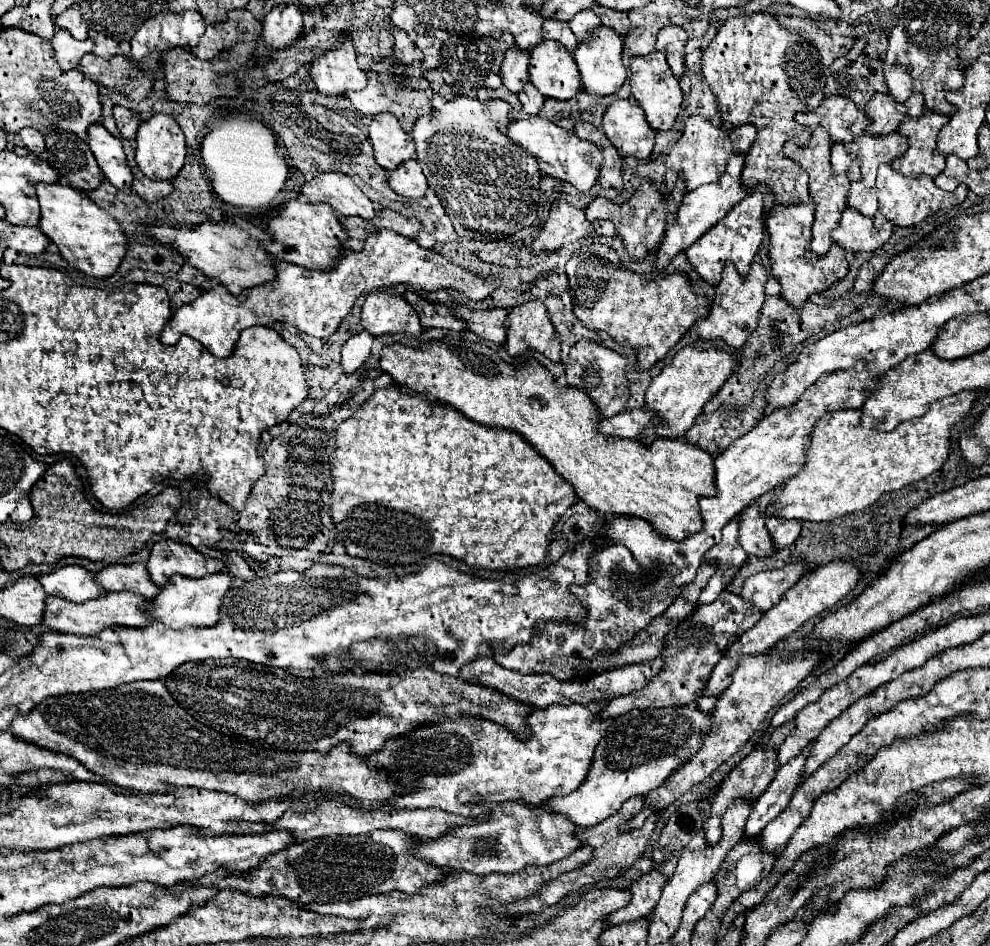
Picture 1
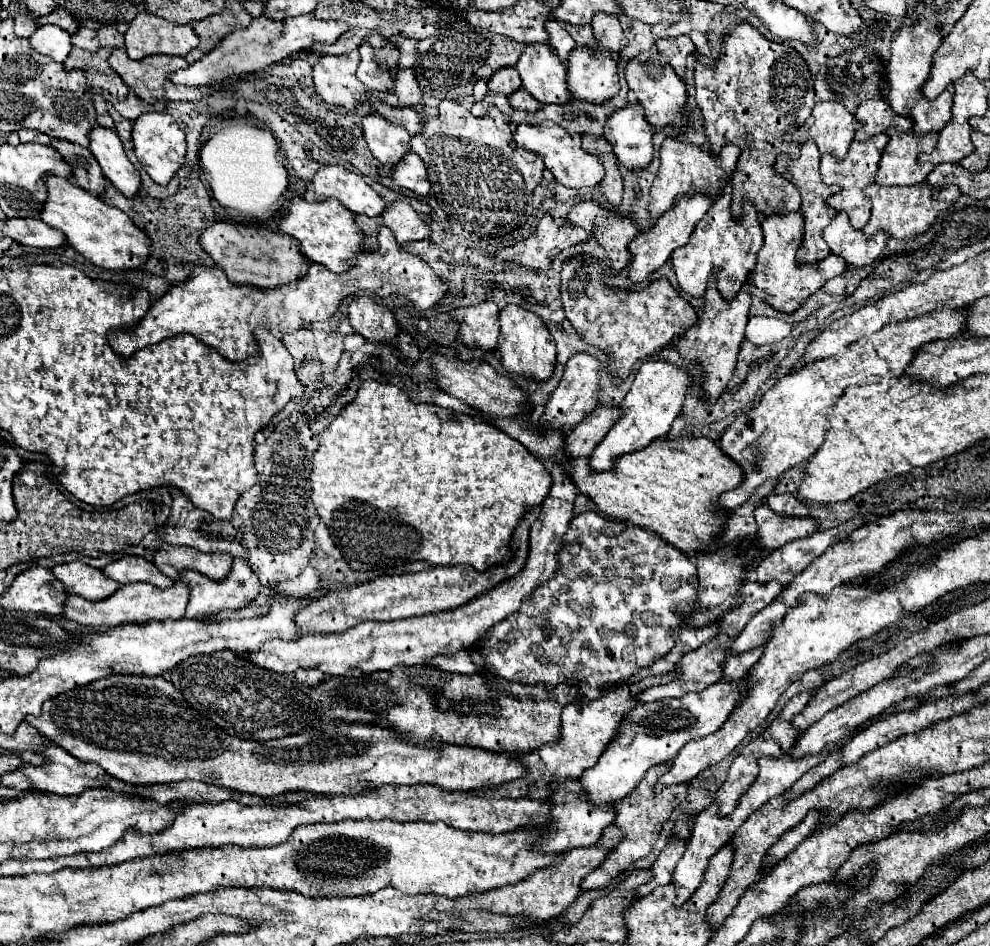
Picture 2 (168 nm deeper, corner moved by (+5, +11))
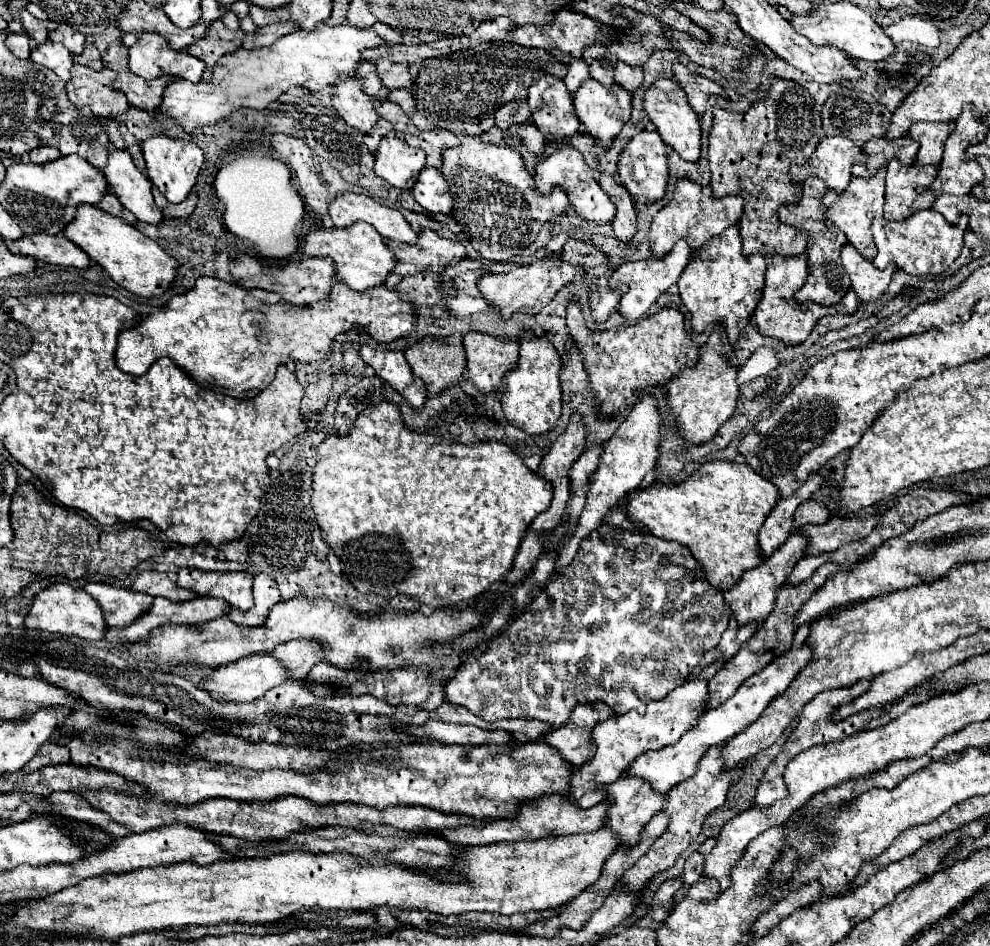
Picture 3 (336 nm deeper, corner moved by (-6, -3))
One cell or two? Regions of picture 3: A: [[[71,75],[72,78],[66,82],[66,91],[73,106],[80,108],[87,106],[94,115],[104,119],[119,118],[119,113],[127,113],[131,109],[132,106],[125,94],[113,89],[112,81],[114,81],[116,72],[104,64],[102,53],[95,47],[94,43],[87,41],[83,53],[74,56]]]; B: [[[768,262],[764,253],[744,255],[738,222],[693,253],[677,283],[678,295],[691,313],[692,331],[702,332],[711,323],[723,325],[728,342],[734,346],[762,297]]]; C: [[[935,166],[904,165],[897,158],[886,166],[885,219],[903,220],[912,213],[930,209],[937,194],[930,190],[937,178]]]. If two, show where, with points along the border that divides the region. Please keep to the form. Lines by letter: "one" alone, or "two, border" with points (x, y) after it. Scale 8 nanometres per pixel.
A: two, border (74, 64), (84, 64), (94, 69), (106, 67)
B: one
C: one

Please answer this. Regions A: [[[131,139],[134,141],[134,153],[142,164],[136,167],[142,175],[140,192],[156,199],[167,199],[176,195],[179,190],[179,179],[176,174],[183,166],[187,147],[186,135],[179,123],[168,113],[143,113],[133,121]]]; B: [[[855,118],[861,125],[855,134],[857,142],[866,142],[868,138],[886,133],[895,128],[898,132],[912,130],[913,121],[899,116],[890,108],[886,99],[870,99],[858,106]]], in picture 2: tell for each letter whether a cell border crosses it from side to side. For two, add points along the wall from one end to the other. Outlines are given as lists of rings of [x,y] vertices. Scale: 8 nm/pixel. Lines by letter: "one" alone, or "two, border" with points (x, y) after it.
A: two, border (142, 165), (143, 170), (155, 182), (161, 185), (168, 184), (169, 180), (175, 175)
B: one

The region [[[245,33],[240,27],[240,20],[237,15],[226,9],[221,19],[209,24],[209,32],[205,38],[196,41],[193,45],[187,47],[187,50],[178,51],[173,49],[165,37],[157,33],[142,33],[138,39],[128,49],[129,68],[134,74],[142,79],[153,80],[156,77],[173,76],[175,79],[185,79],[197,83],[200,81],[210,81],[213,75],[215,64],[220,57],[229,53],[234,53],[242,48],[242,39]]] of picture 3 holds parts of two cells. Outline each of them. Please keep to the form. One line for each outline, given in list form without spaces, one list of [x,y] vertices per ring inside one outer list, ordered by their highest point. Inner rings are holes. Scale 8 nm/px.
[[[226,9],[221,19],[209,24],[209,32],[205,38],[187,47],[191,56],[205,62],[205,70],[202,73],[203,81],[211,80],[215,64],[220,57],[242,48],[242,39],[245,38],[245,35],[237,15]]]
[[[142,33],[128,49],[129,68],[142,79],[173,76],[197,83],[202,81],[205,62],[191,56],[187,50],[173,49],[165,37],[157,33]]]

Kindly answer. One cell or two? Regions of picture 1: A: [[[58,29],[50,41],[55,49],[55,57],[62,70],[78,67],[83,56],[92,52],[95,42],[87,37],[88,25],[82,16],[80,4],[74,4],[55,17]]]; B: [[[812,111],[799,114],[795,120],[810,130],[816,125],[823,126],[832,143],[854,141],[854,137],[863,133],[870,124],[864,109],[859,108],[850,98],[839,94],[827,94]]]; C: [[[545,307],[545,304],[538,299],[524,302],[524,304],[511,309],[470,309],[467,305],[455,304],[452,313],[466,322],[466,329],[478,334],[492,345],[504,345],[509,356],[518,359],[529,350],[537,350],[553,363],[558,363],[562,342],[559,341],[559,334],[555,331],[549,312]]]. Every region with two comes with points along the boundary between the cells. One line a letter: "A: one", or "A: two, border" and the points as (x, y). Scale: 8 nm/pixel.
A: two, border (58, 27), (64, 27), (76, 39), (82, 40), (87, 38)
B: one
C: two, border (510, 309), (504, 319), (504, 344)

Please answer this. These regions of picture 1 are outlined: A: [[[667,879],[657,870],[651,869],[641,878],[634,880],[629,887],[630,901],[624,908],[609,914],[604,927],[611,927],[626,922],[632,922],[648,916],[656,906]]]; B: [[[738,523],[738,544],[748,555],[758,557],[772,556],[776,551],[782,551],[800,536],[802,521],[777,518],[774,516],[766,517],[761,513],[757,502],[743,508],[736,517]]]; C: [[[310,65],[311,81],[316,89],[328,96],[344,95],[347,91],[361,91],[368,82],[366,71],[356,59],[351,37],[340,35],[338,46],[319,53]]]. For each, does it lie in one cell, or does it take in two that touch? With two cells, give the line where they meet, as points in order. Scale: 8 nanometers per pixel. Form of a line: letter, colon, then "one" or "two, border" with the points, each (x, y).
A: one
B: two, border (766, 517), (764, 526), (775, 551)
C: one

